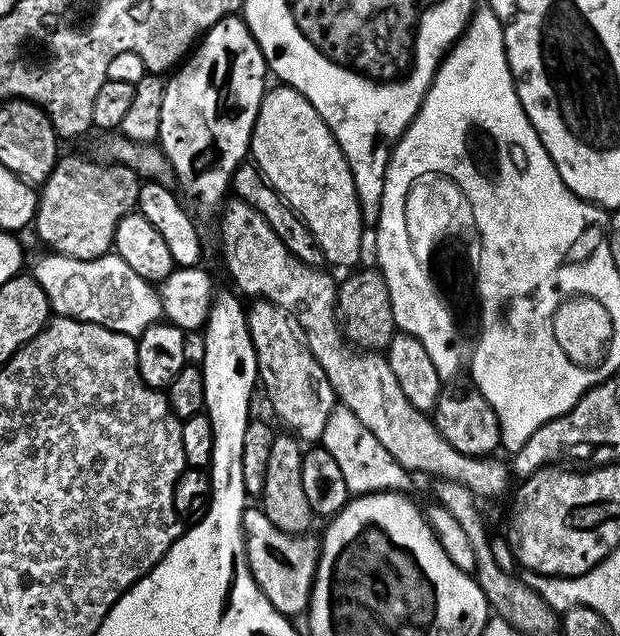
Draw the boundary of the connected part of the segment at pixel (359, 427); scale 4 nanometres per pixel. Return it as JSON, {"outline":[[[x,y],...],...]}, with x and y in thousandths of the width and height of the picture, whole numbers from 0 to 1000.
{"outline":[[[547,638],[532,651],[523,673],[516,697],[540,719],[540,726],[552,741],[555,759],[568,778],[592,780],[624,774],[637,767],[640,774],[653,774],[661,761],[665,744],[648,736],[642,725],[631,717],[618,698],[592,673],[565,643]]]}

